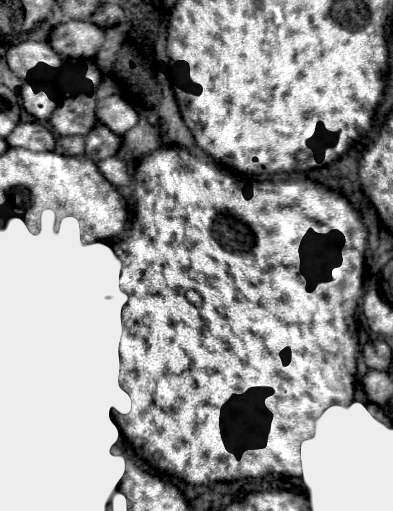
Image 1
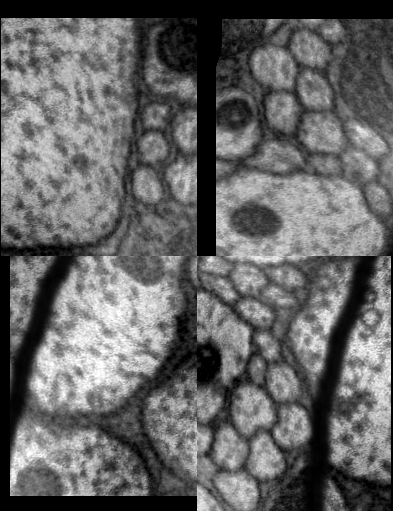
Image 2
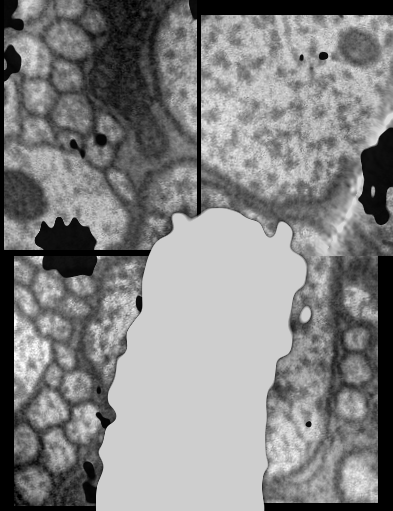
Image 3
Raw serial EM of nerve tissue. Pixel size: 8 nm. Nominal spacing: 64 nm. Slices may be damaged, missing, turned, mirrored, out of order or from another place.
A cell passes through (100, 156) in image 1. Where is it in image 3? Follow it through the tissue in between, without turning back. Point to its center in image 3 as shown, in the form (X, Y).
(100, 154)

